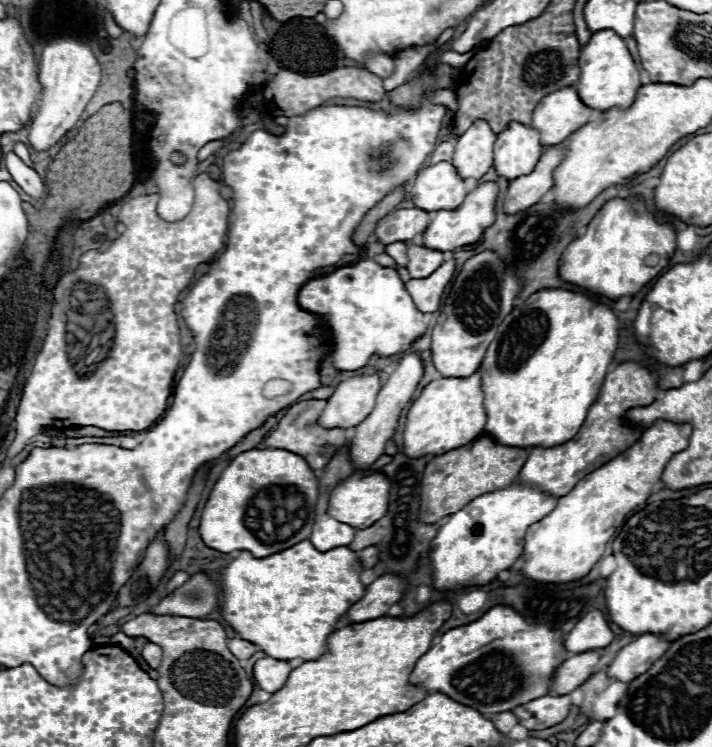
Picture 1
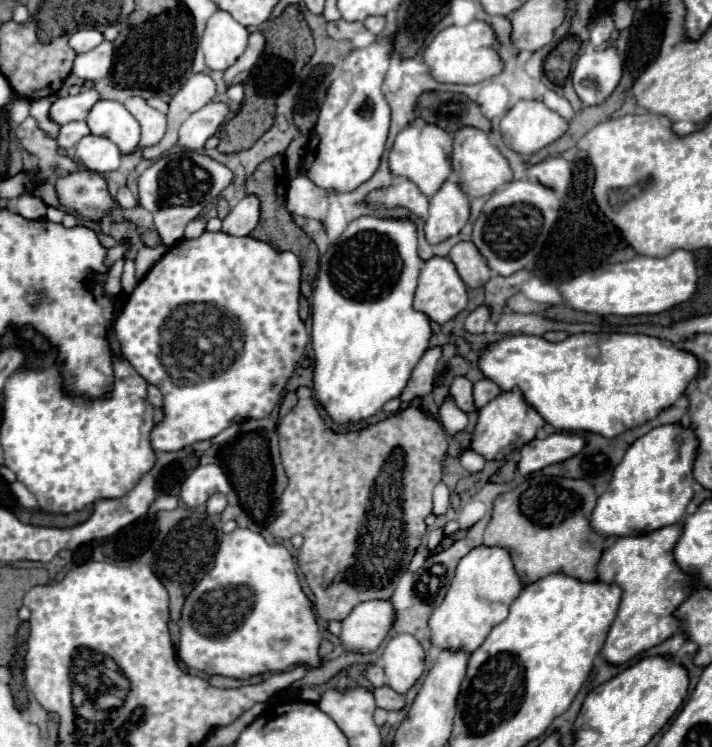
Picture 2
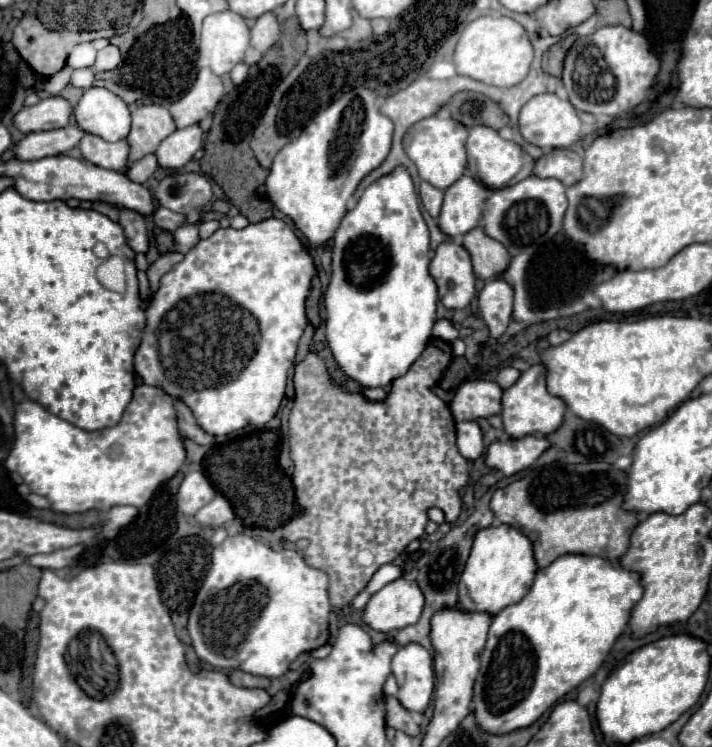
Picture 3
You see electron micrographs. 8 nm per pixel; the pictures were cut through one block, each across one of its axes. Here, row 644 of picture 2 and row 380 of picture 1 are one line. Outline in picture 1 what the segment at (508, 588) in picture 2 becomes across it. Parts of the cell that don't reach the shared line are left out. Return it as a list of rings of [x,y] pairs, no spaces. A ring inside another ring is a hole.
[[[478,372],[468,378],[440,378],[430,382],[422,394],[412,402],[404,426],[404,454],[408,458],[422,458],[426,454],[442,456],[458,446],[466,446],[478,438],[486,424],[482,406],[482,390]]]

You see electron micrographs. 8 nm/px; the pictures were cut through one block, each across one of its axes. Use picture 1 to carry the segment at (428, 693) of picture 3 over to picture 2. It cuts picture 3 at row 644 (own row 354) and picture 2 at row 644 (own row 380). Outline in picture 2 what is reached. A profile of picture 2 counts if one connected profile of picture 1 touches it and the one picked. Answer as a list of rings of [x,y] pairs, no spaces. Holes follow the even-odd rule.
[[[396,634],[382,652],[386,684],[404,694],[424,672],[424,650],[410,634]]]

